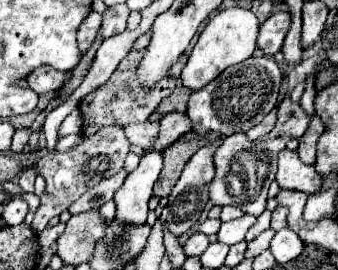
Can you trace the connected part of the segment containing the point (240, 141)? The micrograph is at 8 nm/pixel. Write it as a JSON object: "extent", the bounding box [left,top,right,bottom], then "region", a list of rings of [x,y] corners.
{"extent":[209,98,309,216],"region":[[[285,98],[277,106],[277,124],[275,128],[261,136],[259,140],[247,140],[245,134],[231,134],[225,136],[221,146],[215,150],[215,178],[209,184],[209,200],[215,206],[235,206],[243,208],[243,212],[259,216],[265,210],[265,200],[267,200],[267,190],[271,182],[275,180],[275,156],[279,150],[287,146],[291,138],[301,138],[303,132],[307,130],[309,116],[303,112],[299,102],[291,102]]]}

